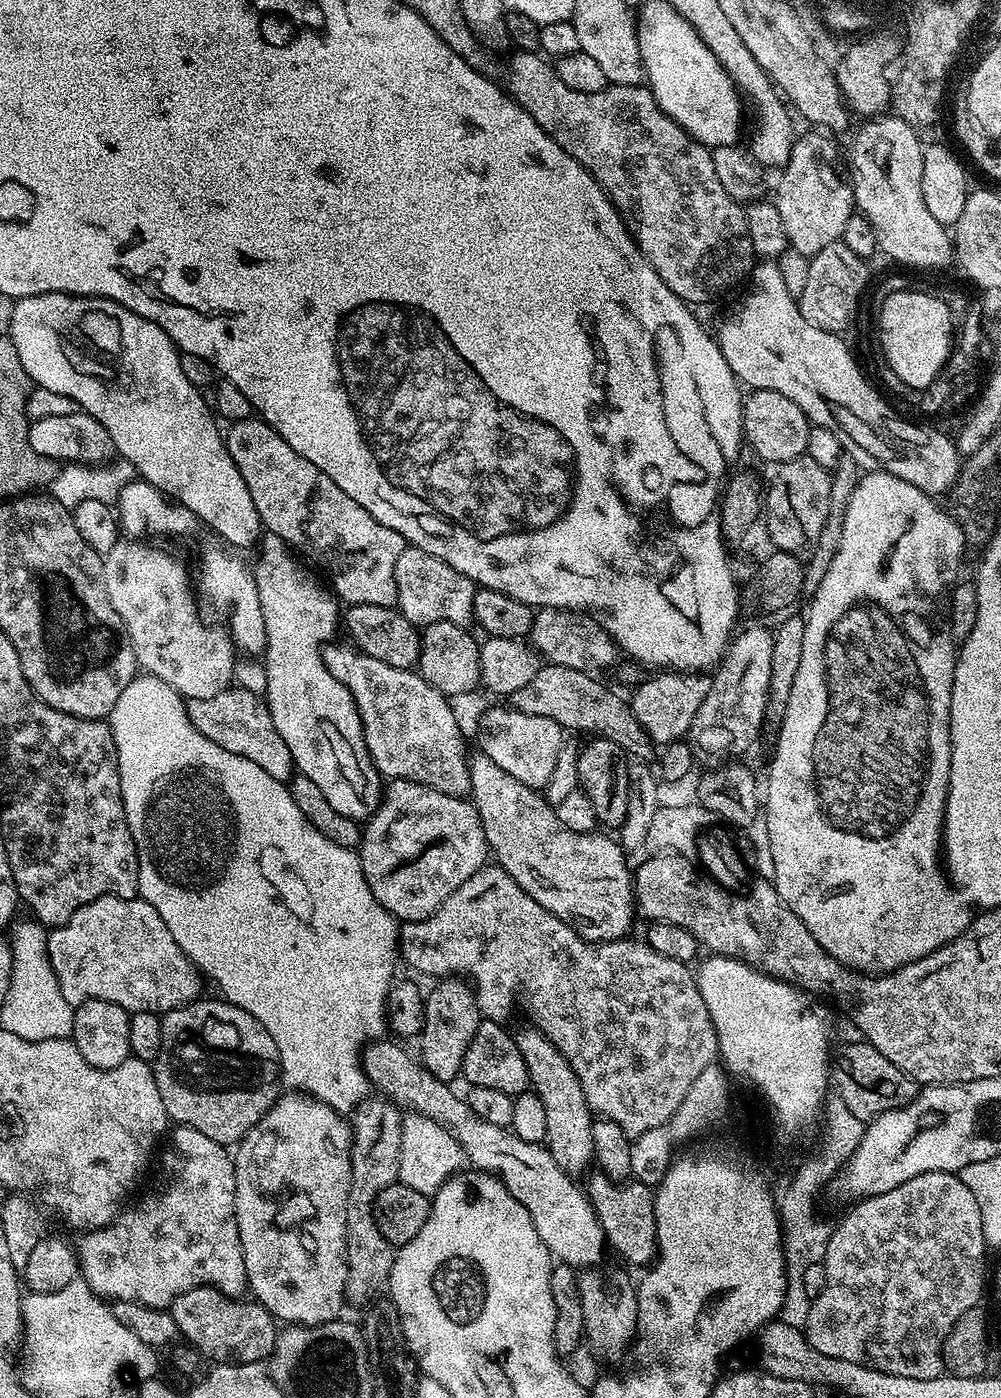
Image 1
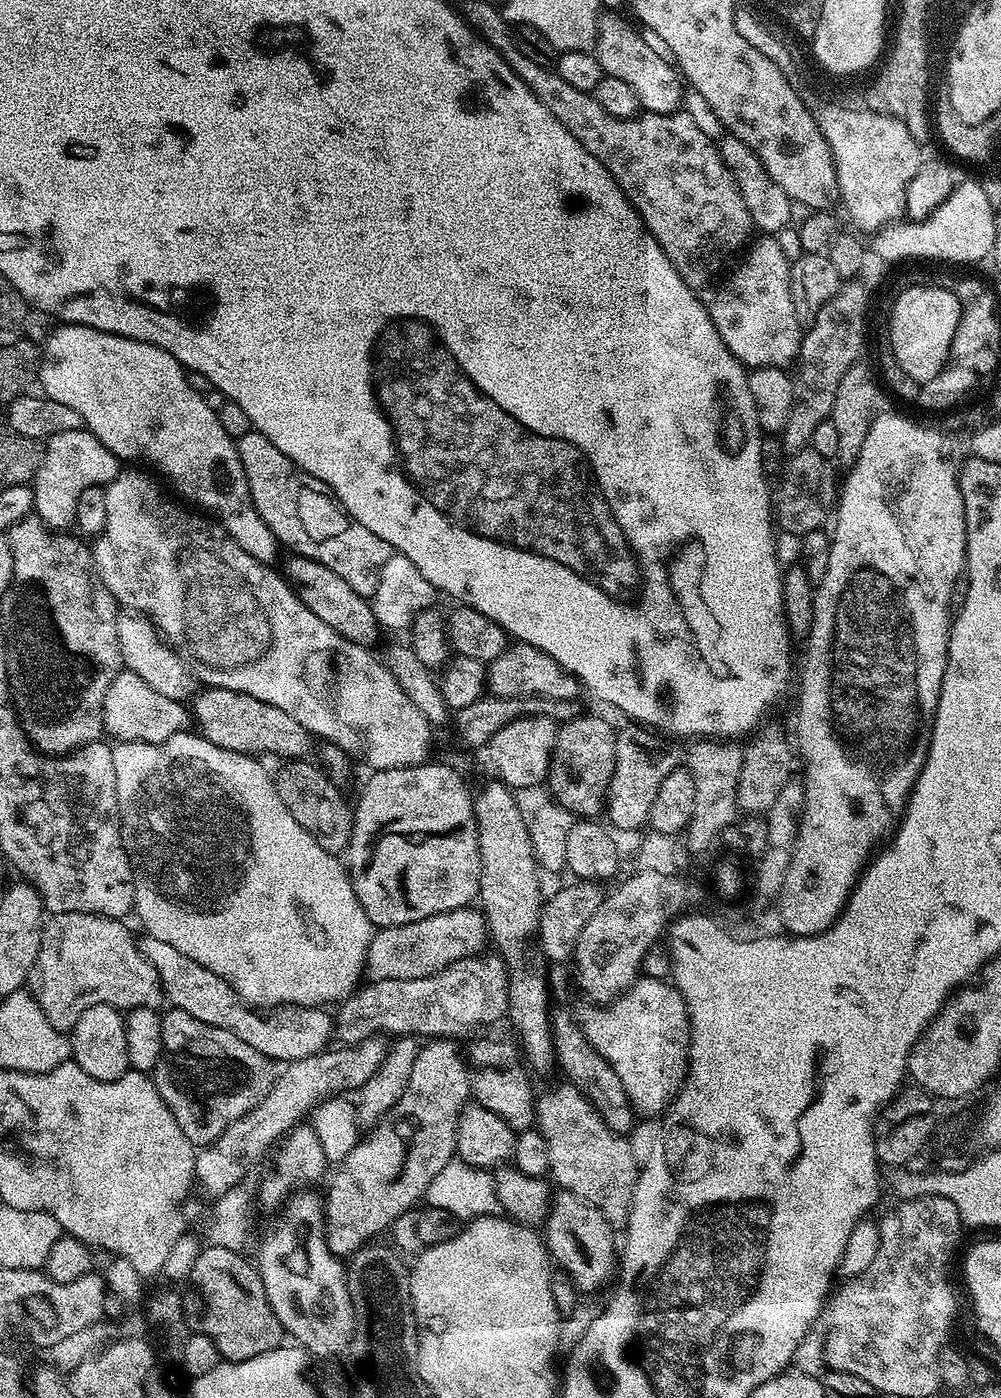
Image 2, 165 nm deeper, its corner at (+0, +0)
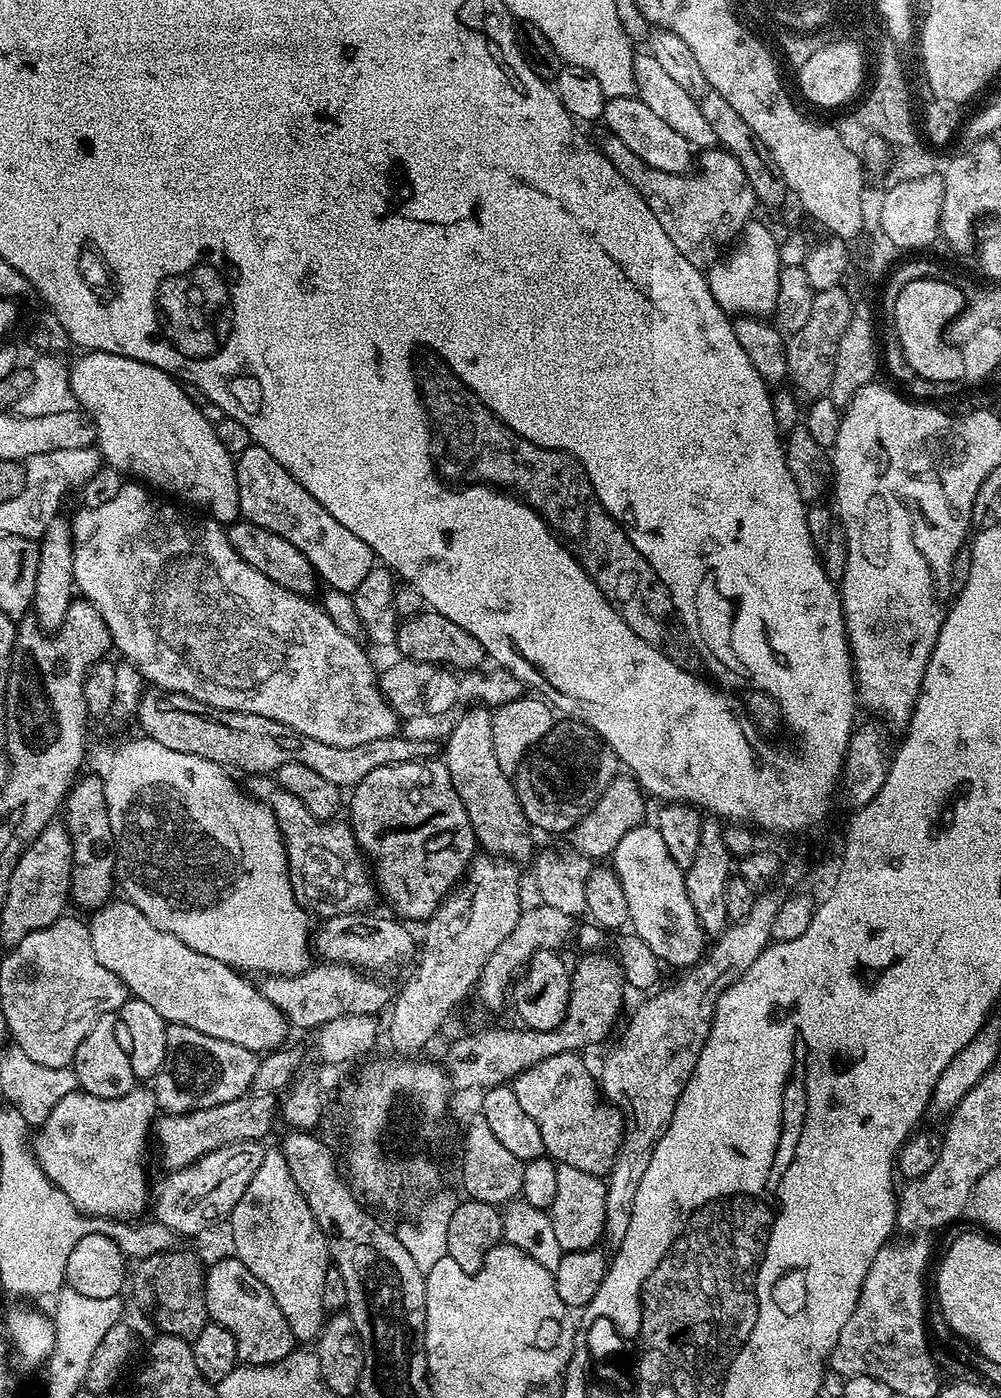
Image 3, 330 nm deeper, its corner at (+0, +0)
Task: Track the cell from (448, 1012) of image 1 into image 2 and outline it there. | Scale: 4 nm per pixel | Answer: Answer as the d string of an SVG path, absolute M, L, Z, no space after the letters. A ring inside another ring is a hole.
M432 1038L421 1047L420 1053L414 1058L414 1070L410 1070L410 1082L406 1086L406 1090L402 1094L402 1098L398 1098L398 1102L384 1115L377 1124L371 1125L368 1137L362 1142L354 1143L353 1149L346 1154L344 1160L335 1165L336 1173L332 1176L332 1181L328 1184L328 1197L322 1200L324 1206L324 1233L326 1234L326 1242L330 1246L333 1254L341 1258L351 1257L352 1253L359 1248L365 1247L369 1242L375 1241L379 1232L387 1233L391 1229L392 1223L399 1218L400 1215L411 1213L416 1207L415 1204L423 1201L427 1194L427 1187L430 1182L438 1174L442 1173L443 1167L453 1163L456 1156L456 1131L458 1130L458 1122L460 1121L460 1111L464 1105L469 1103L470 1093L472 1091L472 1081L470 1079L469 1065L466 1063L466 1056L463 1051L456 1049L457 1041L452 1038Z

